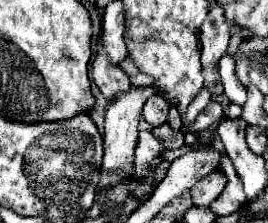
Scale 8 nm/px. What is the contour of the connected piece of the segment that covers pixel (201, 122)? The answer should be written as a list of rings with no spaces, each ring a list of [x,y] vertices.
[[[208,103],[206,109],[196,117],[196,121],[192,125],[182,127],[180,131],[186,135],[186,133],[198,133],[202,129],[208,129],[212,123],[218,123],[220,121],[220,115],[222,113],[224,113],[224,107],[220,103]]]

